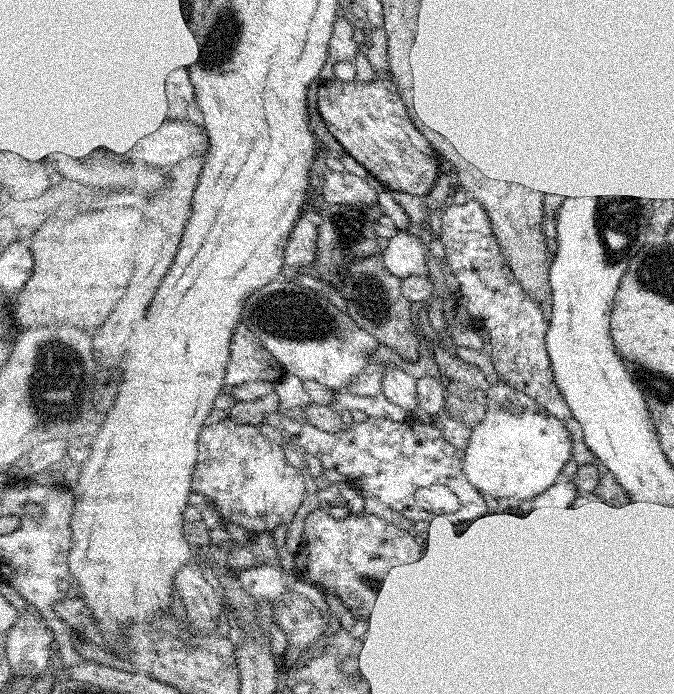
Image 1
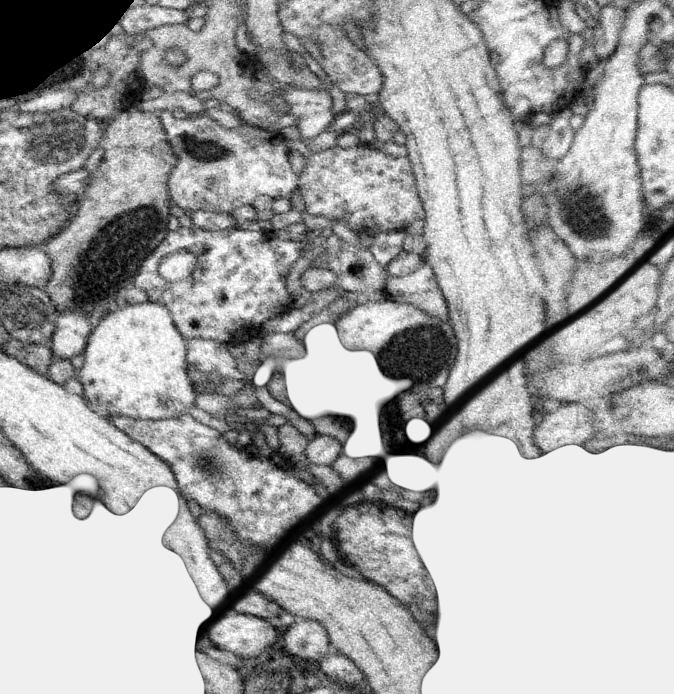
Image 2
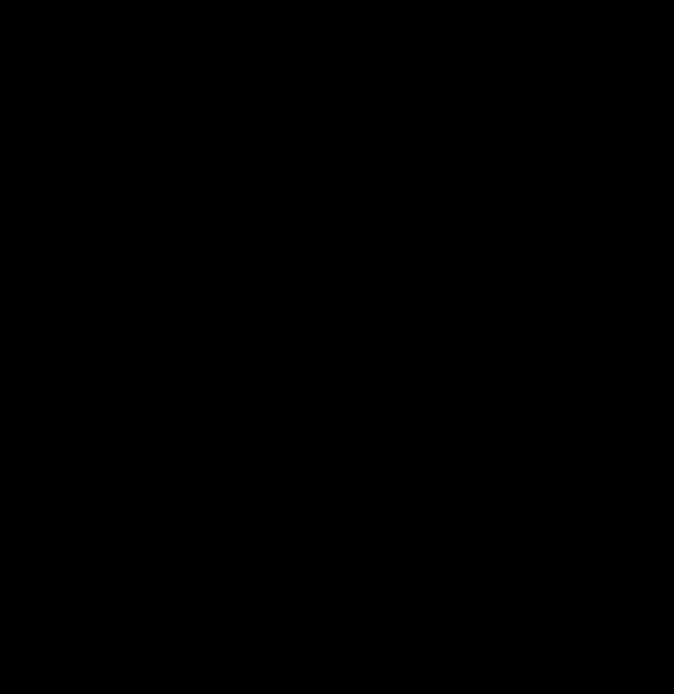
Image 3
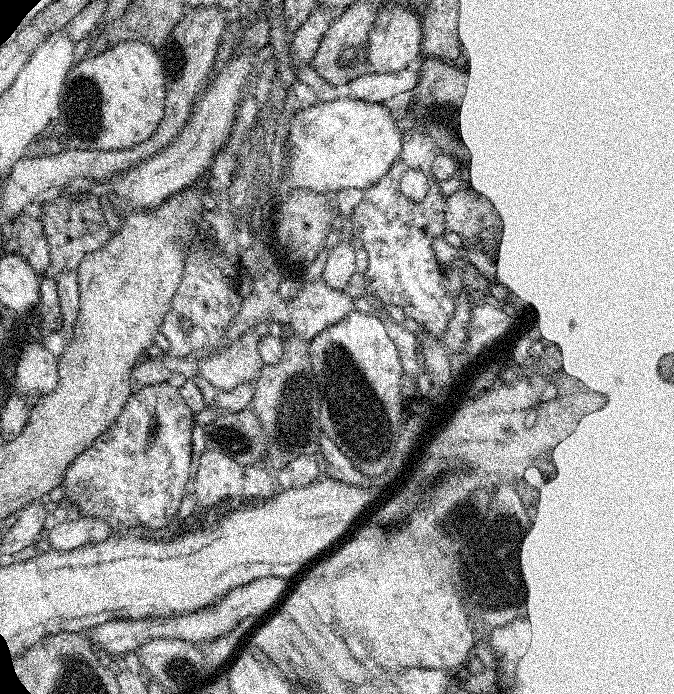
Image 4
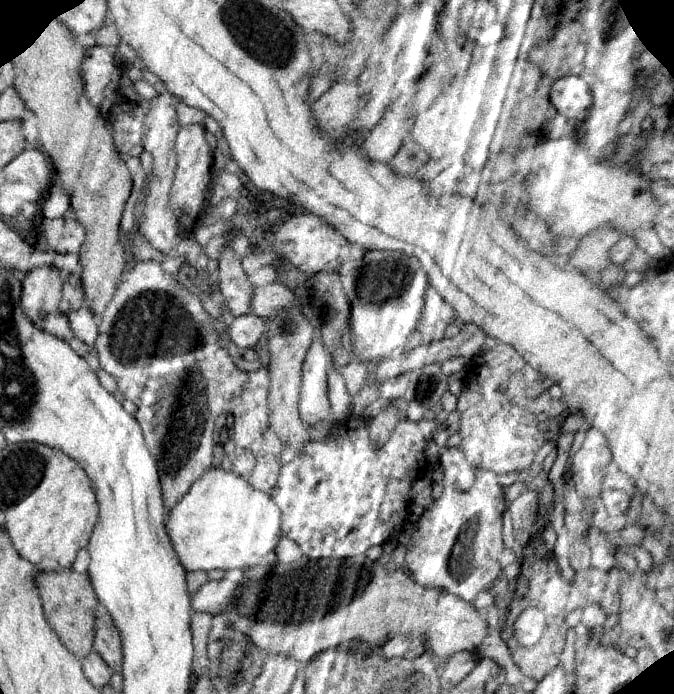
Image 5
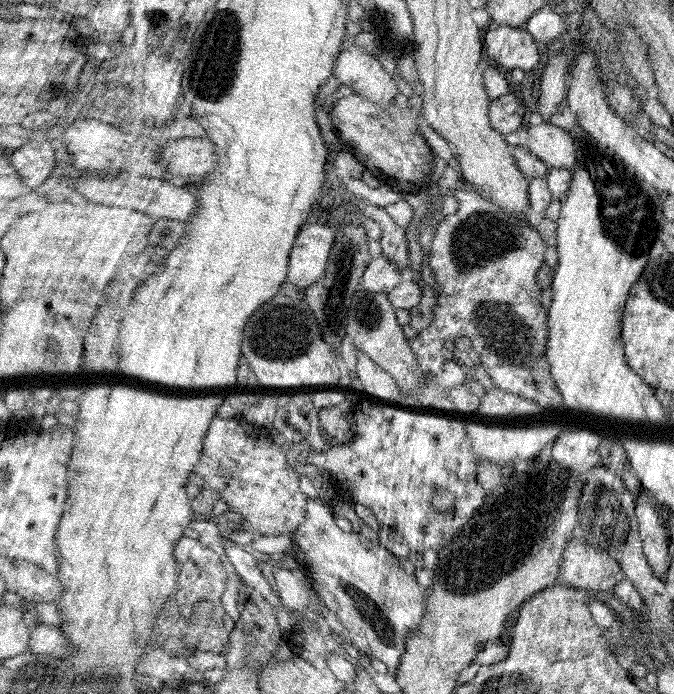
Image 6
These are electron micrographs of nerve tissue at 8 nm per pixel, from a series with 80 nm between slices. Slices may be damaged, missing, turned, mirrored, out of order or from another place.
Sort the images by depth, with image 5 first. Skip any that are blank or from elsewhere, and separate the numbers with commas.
5, 6, 2, 1, 4

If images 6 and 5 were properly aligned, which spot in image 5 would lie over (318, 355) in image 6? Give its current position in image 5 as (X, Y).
(355, 327)

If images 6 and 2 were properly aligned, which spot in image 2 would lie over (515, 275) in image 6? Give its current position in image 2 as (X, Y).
(240, 522)

